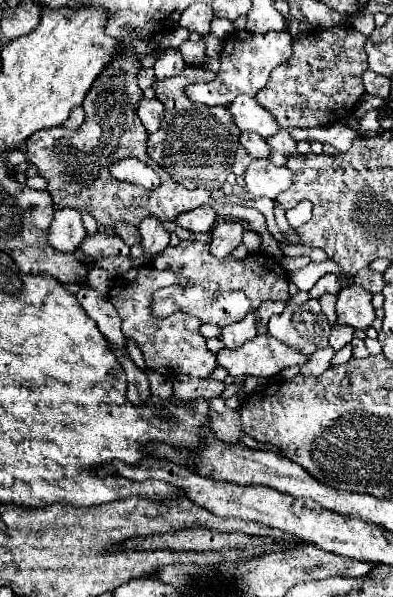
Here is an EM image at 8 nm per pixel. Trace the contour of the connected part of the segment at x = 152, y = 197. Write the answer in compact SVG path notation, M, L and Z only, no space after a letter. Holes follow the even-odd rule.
M128 34L122 36L118 42L120 48L116 58L112 58L112 62L104 66L100 78L96 78L96 82L90 86L90 92L84 98L82 104L86 112L84 124L76 130L64 126L52 130L40 130L32 134L32 138L28 138L26 142L28 162L34 164L40 176L48 180L48 192L52 194L54 208L88 210L102 226L112 226L114 222L130 222L138 226L140 220L146 216L154 216L164 222L164 220L174 220L182 212L206 204L212 206L218 216L246 220L250 228L262 236L262 254L282 260L284 254L278 250L278 242L268 232L264 216L258 210L244 206L220 206L212 200L208 190L202 188L186 190L184 186L176 184L168 173L148 156L146 152L148 132L136 114L136 106L142 100L142 90L138 86L138 72L142 70L142 58L154 50L156 36L148 34L148 38L144 38L142 34ZM122 158L144 160L159 175L162 184L156 190L146 190L136 184L112 178L110 166Z

